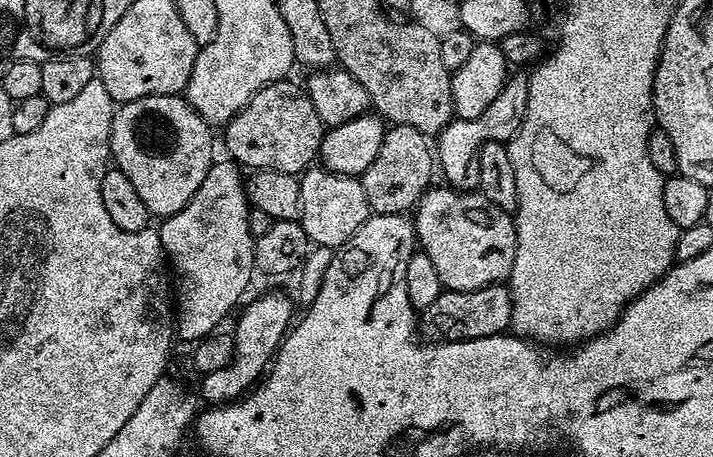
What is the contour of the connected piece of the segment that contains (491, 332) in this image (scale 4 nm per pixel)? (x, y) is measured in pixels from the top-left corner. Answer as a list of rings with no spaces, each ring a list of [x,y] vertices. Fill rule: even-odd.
[[[491,284],[478,290],[442,290],[418,316],[418,332],[425,341],[490,338],[507,333],[512,327],[512,290],[504,284]]]

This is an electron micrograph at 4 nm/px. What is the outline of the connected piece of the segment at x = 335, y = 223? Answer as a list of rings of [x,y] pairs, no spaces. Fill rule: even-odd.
[[[312,166],[299,177],[299,181],[301,190],[299,221],[313,245],[338,249],[368,221],[370,209],[366,202],[366,190],[357,177],[334,174],[323,166]]]

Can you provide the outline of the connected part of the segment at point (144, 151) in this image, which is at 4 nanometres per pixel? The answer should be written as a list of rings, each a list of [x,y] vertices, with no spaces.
[[[183,95],[147,96],[134,102],[119,105],[112,113],[112,129],[110,130],[110,156],[115,167],[130,178],[134,190],[138,190],[138,198],[146,202],[149,217],[163,218],[178,214],[190,198],[202,186],[202,178],[211,170],[214,163],[212,156],[212,132],[210,125],[188,105]]]

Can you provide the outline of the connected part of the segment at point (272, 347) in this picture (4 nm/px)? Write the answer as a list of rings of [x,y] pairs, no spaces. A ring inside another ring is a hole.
[[[268,292],[245,308],[236,324],[236,330],[234,329],[232,361],[216,373],[206,373],[199,377],[199,395],[204,395],[209,405],[226,404],[230,400],[240,399],[246,390],[251,389],[265,375],[270,361],[276,355],[276,349],[280,347],[281,340],[293,323],[292,306],[294,307],[294,300],[291,295],[288,297],[280,292]]]

